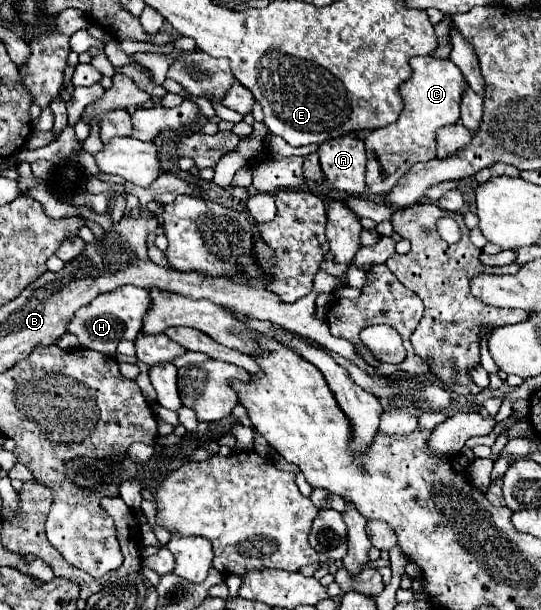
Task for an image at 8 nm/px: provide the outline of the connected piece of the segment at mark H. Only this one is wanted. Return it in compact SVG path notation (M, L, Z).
M122 285L112 293L100 293L100 297L80 307L76 317L72 317L72 321L68 323L68 333L78 337L80 347L94 349L112 357L120 341L136 339L138 331L142 329L142 317L148 307L150 307L150 295L146 289L140 289L136 285Z

